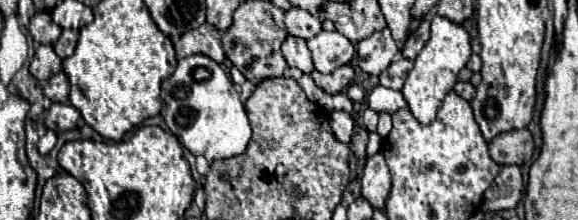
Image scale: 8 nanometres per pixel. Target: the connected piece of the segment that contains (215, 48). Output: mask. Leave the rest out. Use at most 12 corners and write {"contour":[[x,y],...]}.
{"contour":[[204,23],[176,43],[176,57],[200,53],[222,63],[224,55],[214,25]]}

